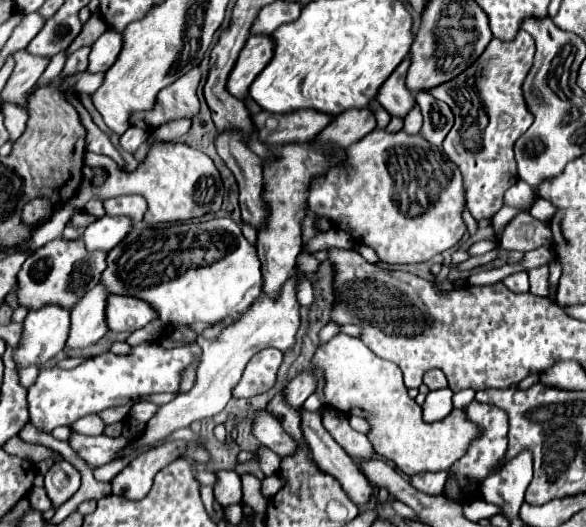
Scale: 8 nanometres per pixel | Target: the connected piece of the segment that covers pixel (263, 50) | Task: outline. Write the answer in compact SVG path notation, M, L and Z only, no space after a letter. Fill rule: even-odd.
M251 35L245 47L239 53L237 65L229 73L227 89L233 97L241 97L245 101L249 85L253 79L265 69L269 59L273 57L273 41L269 35Z

